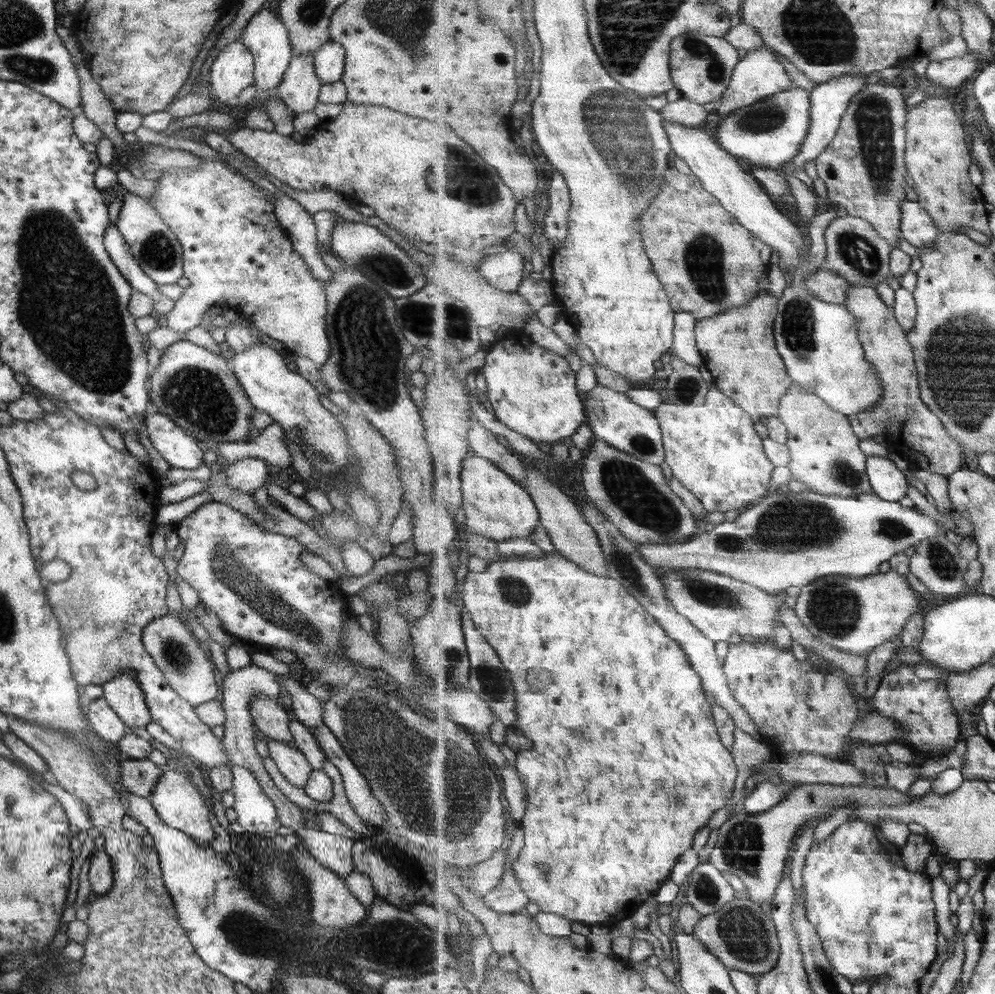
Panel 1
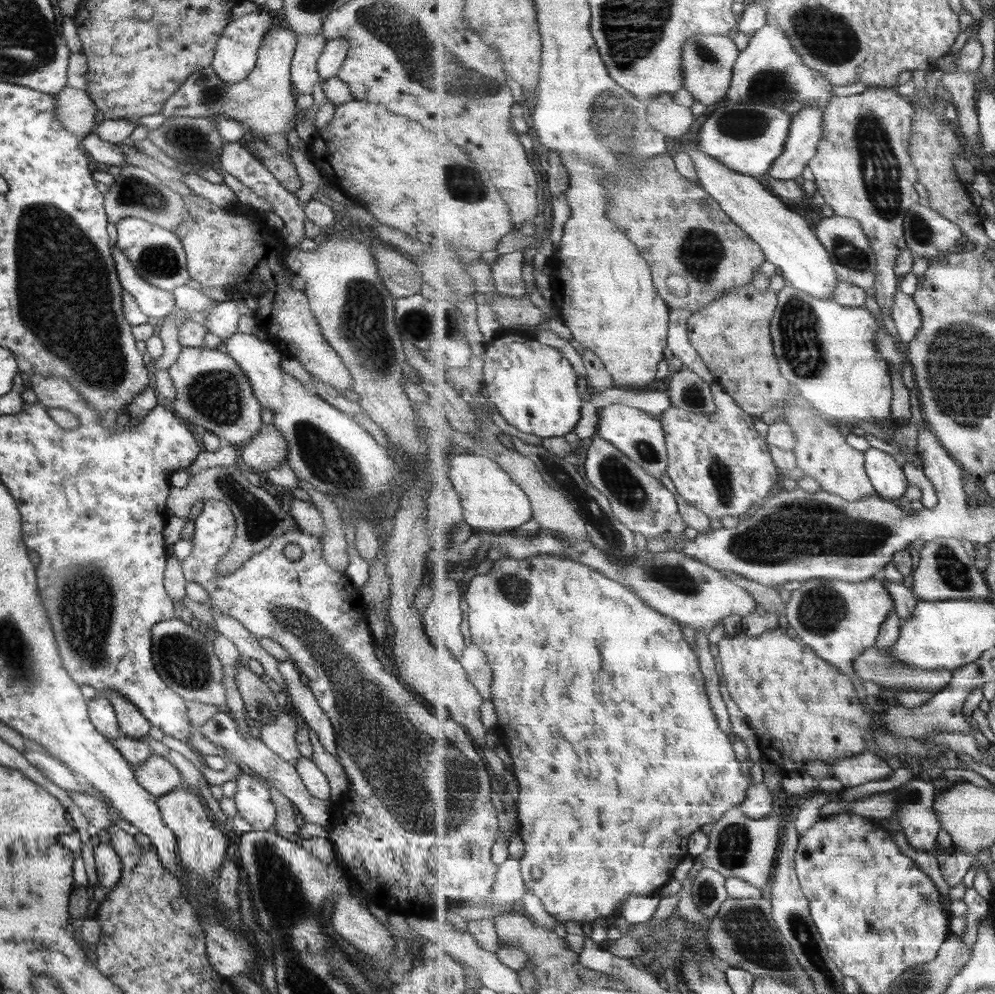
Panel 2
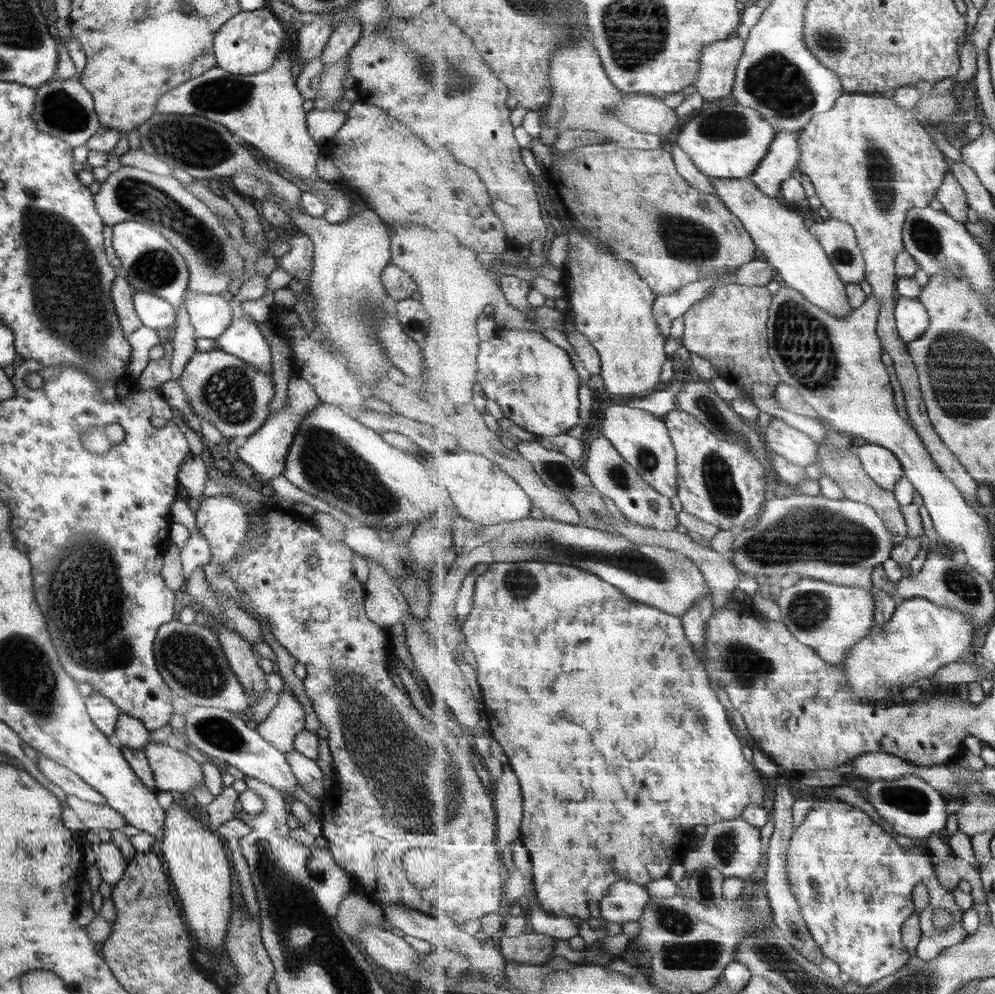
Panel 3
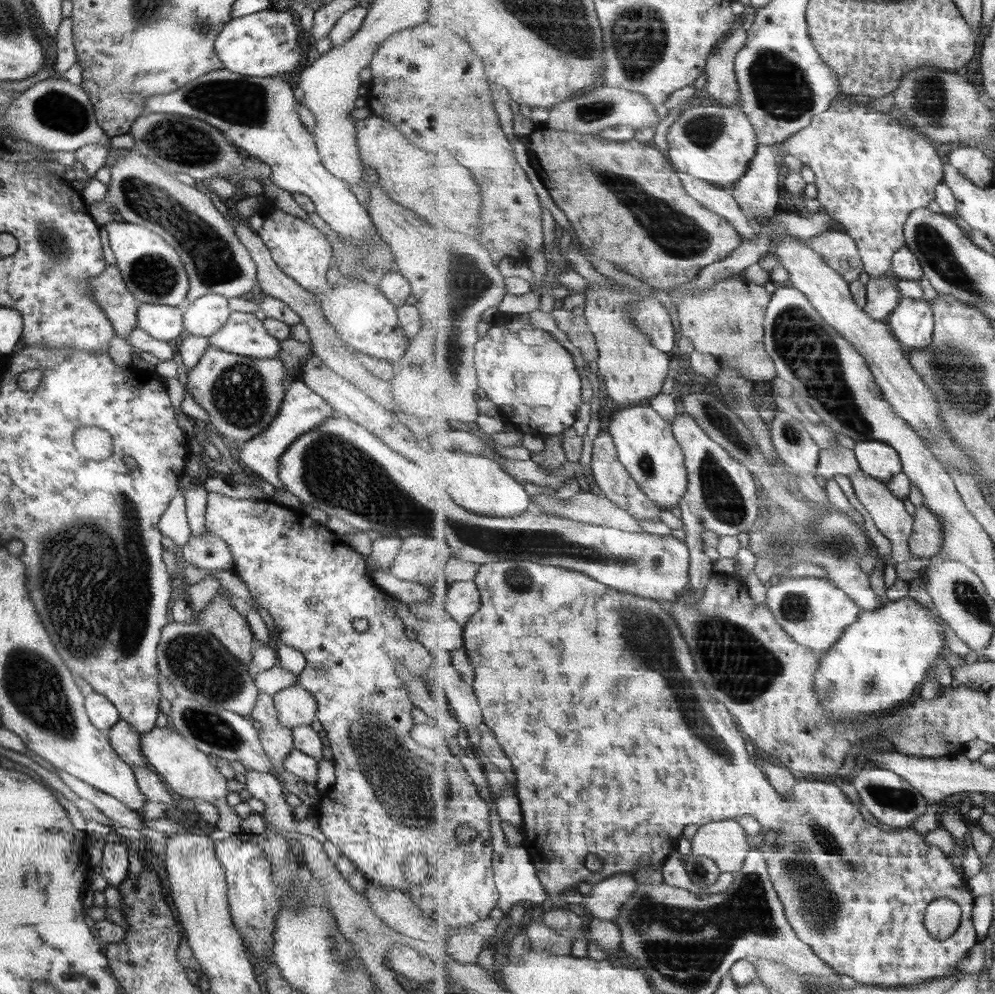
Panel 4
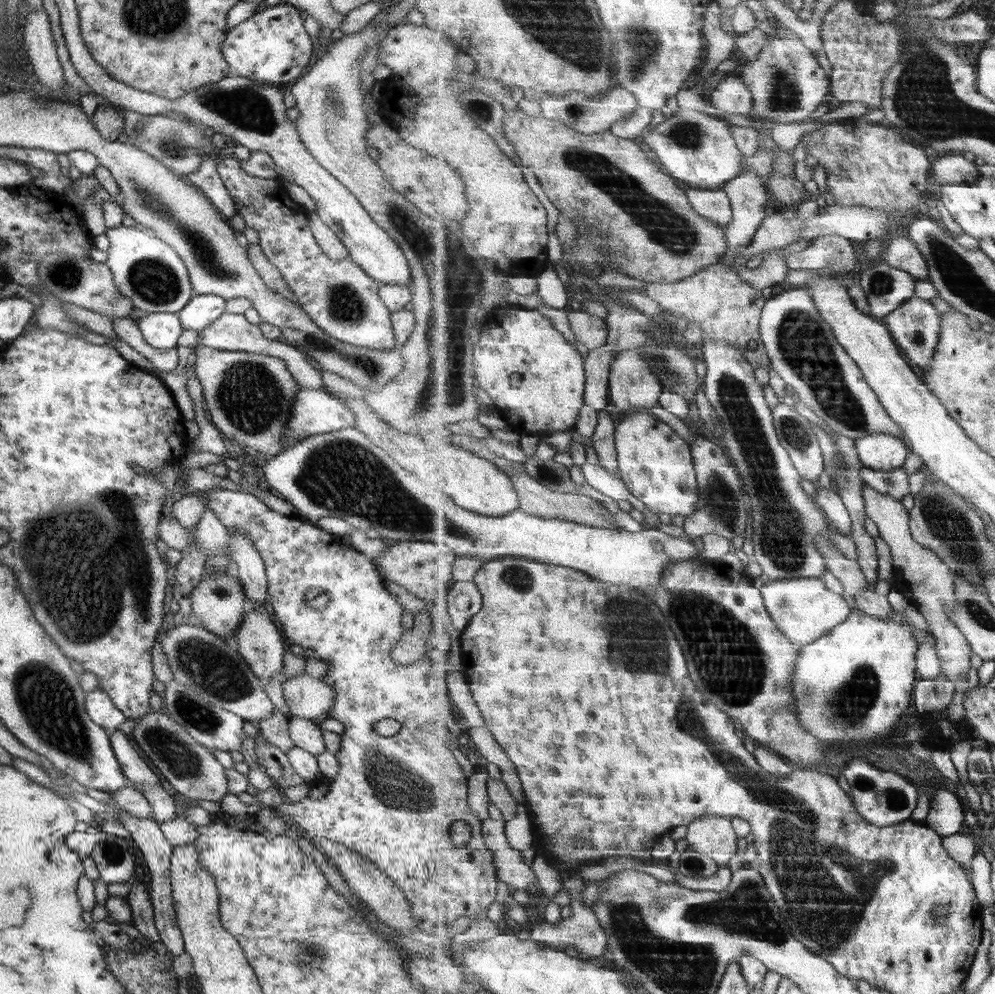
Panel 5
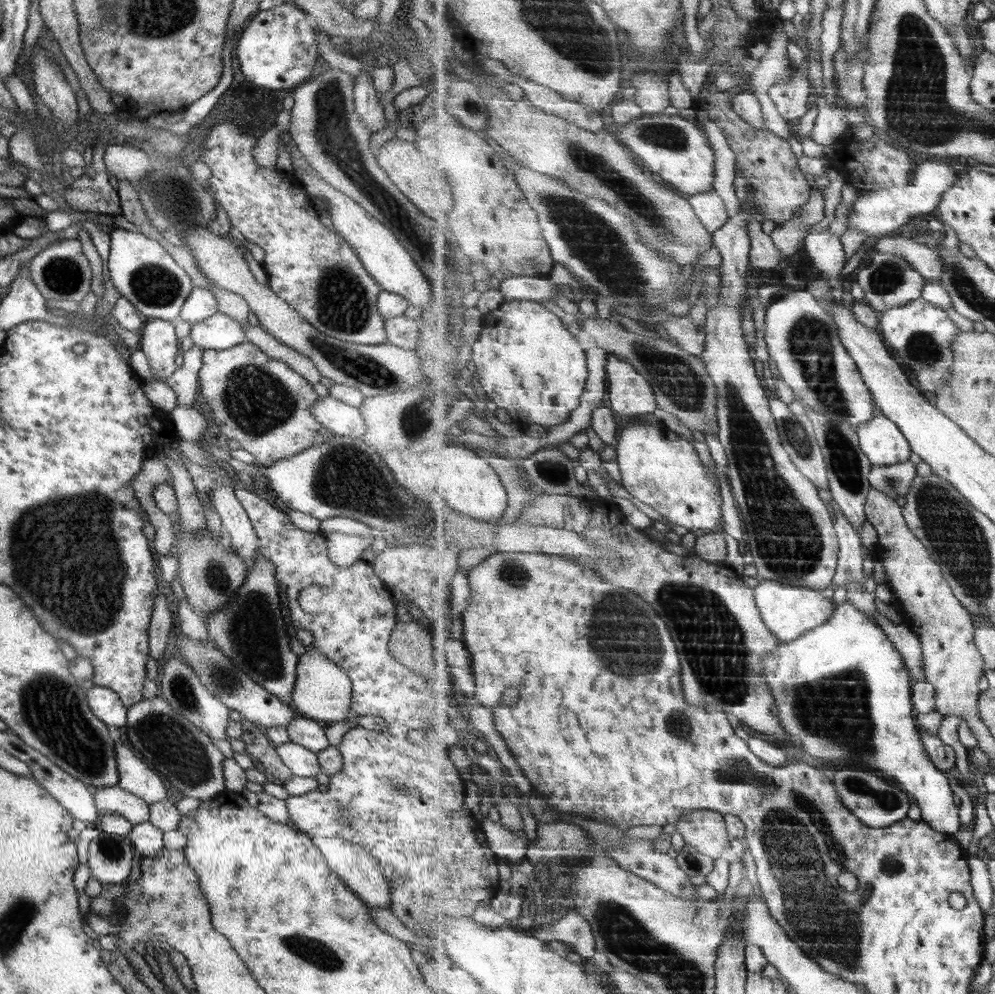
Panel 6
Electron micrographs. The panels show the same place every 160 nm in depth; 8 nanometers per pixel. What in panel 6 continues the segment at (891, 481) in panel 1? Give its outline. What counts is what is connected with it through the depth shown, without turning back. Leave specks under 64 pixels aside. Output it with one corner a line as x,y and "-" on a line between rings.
876,406
875,418
870,420
867,424
862,424
857,428
857,432
860,438
862,452
874,465
882,467
910,461
913,450
908,438
898,427
898,424
893,422
893,420
889,420
889,417
885,416
879,407

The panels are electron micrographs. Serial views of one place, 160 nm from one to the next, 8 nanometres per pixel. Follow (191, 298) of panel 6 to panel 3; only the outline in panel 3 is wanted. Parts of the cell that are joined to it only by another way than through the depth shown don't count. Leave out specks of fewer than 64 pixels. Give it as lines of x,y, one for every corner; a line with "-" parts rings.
185,290
182,305
197,338
216,340
231,323
231,308
219,295
191,293

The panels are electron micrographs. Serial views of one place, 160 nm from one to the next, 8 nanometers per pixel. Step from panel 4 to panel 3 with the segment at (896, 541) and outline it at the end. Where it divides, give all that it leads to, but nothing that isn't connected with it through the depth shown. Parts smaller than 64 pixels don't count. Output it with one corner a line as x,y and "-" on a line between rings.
819,444
819,458
816,464
823,469
825,475
830,476
843,489
845,496
849,500
861,501
870,504
885,520
887,526
897,535
907,538
907,524
905,516
901,512
900,502
895,498
895,494
890,490
885,490
876,480
873,480
864,469
860,456
857,456
856,449
841,450
832,446

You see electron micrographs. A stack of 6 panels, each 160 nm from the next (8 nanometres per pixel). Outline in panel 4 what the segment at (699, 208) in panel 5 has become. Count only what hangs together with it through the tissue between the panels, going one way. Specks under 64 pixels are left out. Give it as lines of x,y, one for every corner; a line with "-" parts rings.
680,172
682,184
685,184
685,190
688,194
697,200
703,208
714,211
721,218
725,218
729,224
733,225
744,240
753,239
757,229
751,225
749,218
743,214
741,206
733,198
730,189
721,188
717,185
701,180
699,177
691,176
687,172

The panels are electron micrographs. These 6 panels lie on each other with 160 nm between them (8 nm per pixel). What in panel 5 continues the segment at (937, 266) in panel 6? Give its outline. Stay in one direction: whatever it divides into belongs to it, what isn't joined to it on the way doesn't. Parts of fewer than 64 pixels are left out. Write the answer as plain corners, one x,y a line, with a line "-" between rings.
900,234
893,241
889,241
882,254
882,260
885,260
889,266
908,272
917,280
929,279
930,272
925,258
917,249
915,242
907,236

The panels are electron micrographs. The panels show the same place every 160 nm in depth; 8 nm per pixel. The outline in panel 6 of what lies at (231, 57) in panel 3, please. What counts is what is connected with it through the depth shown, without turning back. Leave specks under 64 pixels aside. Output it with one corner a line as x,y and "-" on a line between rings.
281,3
269,10
255,13
237,34
233,46
239,72
255,86
279,90
291,88
307,79
319,56
313,25
295,5

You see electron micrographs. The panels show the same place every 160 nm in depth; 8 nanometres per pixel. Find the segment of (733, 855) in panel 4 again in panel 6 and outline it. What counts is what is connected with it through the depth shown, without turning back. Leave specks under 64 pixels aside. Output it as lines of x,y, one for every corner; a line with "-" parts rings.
686,812
675,826
686,843
711,858
724,857
731,846
731,834
720,812

